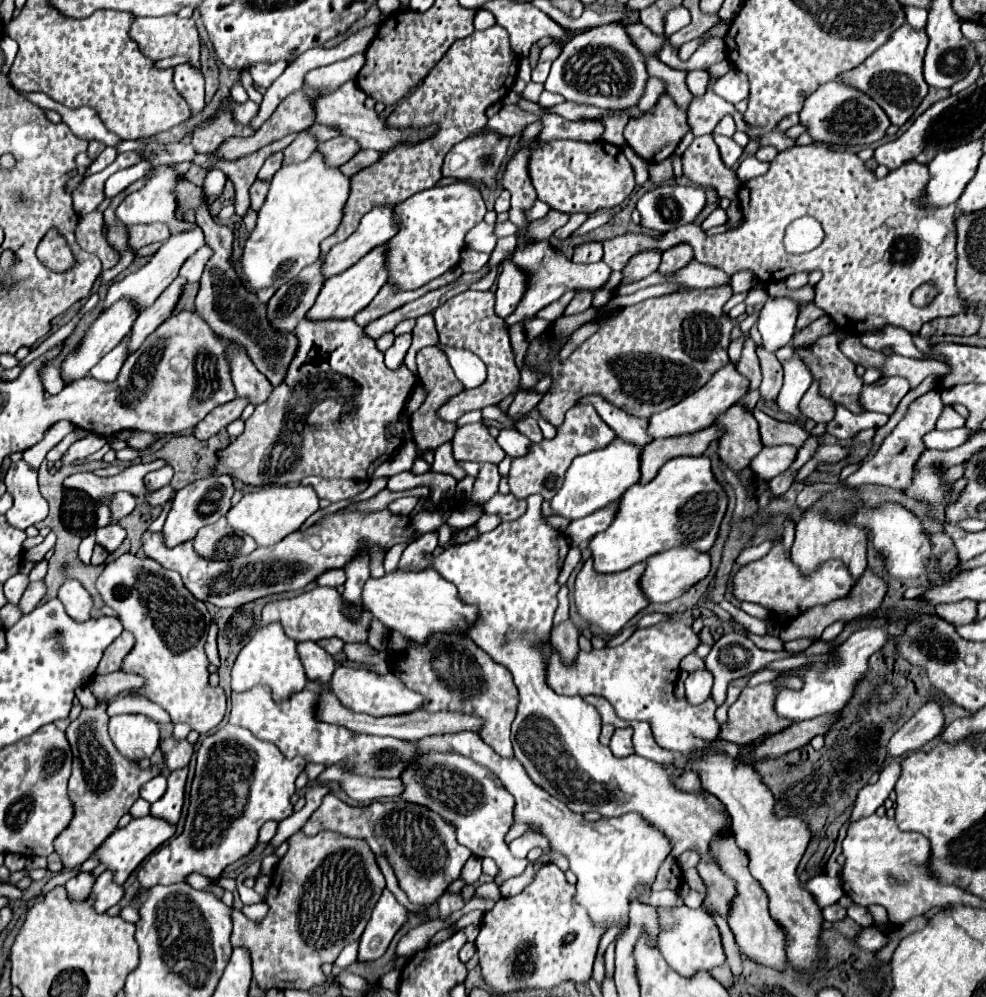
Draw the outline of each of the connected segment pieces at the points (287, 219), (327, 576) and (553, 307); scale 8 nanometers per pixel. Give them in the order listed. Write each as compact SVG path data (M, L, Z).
M318 150L312 152L312 156L304 162L282 166L270 182L268 198L266 198L262 210L258 212L258 224L256 224L254 232L250 234L250 238L246 240L246 246L244 246L244 252L240 258L240 264L242 264L240 270L242 270L246 286L252 292L256 292L260 288L268 288L268 286L280 288L282 284L292 280L302 268L316 262L320 258L320 242L326 236L334 234L342 222L348 194L350 194L350 178L344 176L340 172L340 168L328 166L324 160L324 154Z
M334 570L334 572L324 572L324 576L320 576L318 586L330 586L330 588L338 588L346 582L346 574L344 570Z
M576 290L566 292L566 294L564 294L564 296L560 296L556 302L552 302L552 304L548 304L546 308L538 310L534 318L544 318L544 320L548 320L548 322L554 322L556 318L560 318L560 316L564 314L564 308L570 304L570 300L572 300L576 294L578 294Z

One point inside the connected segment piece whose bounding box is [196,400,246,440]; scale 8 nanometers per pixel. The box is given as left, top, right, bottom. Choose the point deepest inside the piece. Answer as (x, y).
(219, 418)

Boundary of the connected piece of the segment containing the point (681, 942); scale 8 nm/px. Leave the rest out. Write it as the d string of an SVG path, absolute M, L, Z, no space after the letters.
M678 906L678 908L658 908L660 912L660 926L662 932L658 936L658 944L660 944L660 952L664 956L664 960L682 976L692 978L698 972L710 972L716 966L722 966L726 956L722 950L722 942L720 942L720 934L718 928L714 924L714 918L708 916L702 908L686 908L686 906Z

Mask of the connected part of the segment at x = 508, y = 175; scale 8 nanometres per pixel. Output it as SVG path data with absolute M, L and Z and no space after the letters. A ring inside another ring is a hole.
M528 148L520 150L510 164L506 164L504 178L502 178L502 188L510 192L510 222L520 226L520 232L526 228L524 220L524 210L528 210L536 202L536 190L532 188L532 182L528 180Z

